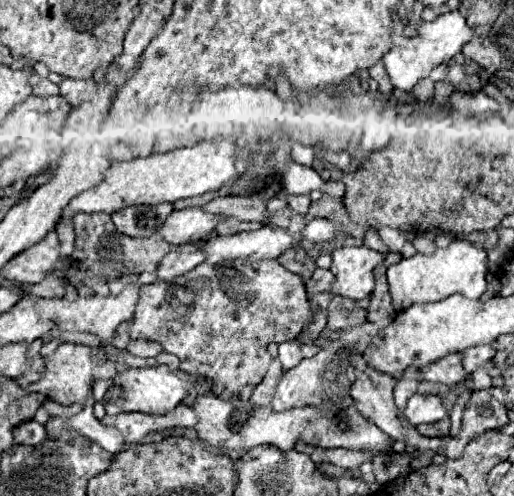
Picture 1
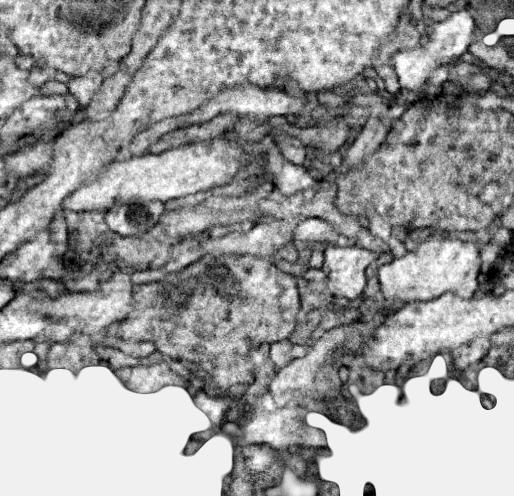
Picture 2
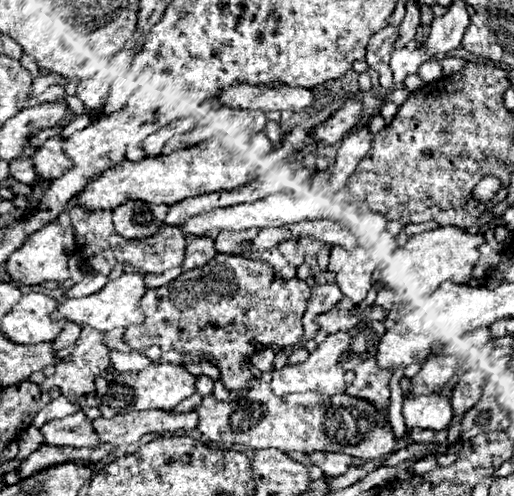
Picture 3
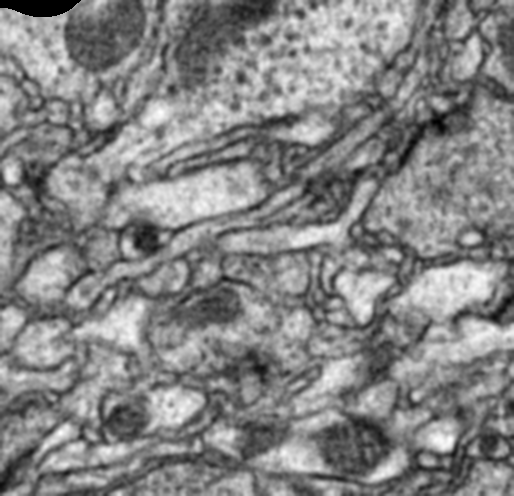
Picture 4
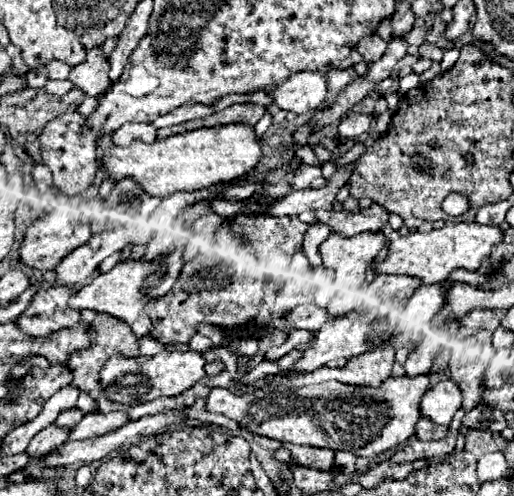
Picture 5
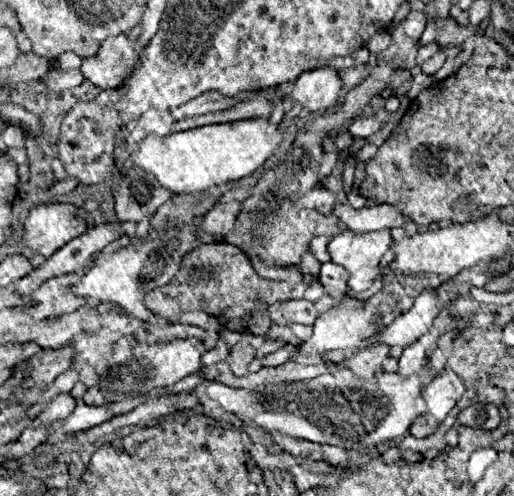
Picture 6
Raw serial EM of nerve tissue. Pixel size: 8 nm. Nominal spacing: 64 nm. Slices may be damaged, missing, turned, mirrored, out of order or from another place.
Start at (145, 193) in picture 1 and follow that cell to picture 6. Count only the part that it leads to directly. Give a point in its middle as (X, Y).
(185, 162)

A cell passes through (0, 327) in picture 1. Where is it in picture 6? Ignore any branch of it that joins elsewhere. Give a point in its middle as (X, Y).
(56, 299)

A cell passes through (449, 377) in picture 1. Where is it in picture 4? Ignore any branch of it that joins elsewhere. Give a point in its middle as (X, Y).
(371, 453)

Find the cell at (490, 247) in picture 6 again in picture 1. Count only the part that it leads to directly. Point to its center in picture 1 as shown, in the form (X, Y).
(461, 270)

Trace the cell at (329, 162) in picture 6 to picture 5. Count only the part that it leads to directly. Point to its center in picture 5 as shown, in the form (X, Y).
(301, 179)

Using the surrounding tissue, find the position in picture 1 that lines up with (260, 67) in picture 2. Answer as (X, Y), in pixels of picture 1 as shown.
(252, 67)

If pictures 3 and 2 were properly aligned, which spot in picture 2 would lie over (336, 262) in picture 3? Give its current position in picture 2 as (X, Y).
(331, 258)

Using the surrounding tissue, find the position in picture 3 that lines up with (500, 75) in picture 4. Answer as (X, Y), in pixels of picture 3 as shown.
(486, 40)

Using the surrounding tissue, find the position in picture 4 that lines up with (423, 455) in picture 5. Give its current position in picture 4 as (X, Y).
(427, 483)

